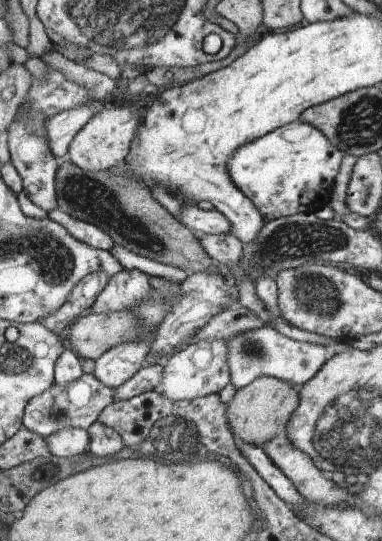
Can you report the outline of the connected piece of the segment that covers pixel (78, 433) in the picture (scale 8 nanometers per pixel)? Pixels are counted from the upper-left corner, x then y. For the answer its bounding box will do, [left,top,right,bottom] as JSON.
[44,427,91,459]

